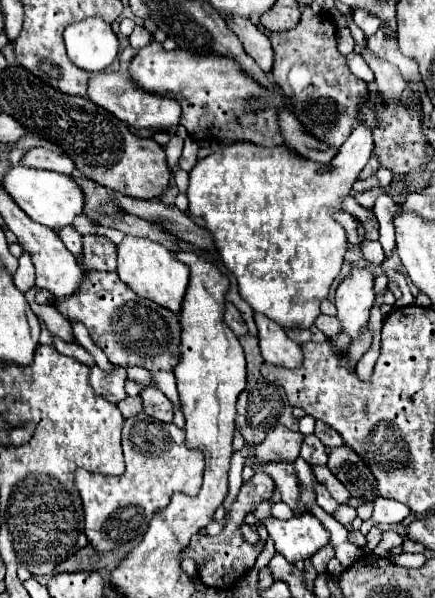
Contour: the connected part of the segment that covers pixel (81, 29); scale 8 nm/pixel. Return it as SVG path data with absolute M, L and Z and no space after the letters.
M88 17L64 31L70 61L84 71L104 71L118 55L118 39L102 17Z

